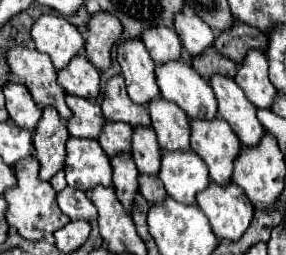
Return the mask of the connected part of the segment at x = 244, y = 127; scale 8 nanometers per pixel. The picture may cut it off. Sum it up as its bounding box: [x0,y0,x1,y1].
[210,75,266,147]

